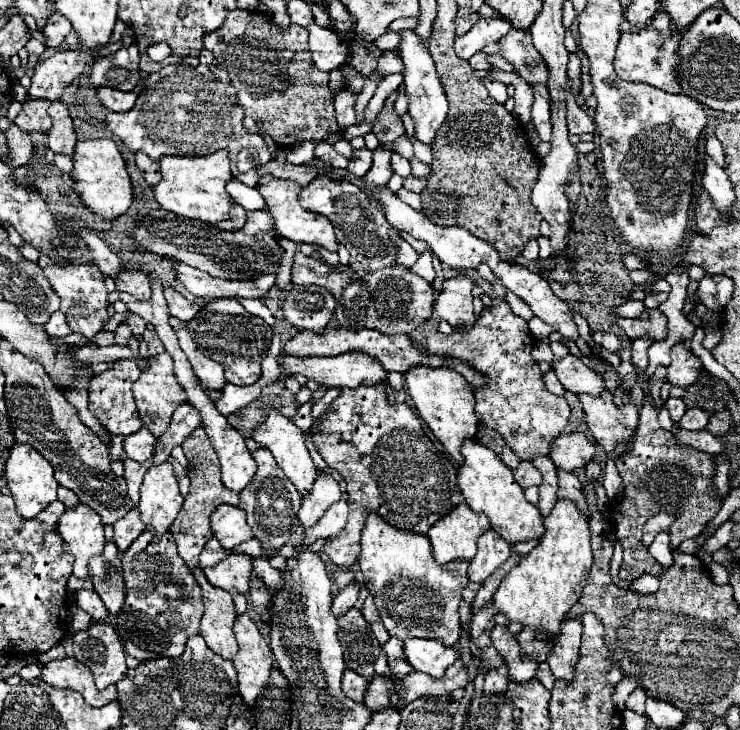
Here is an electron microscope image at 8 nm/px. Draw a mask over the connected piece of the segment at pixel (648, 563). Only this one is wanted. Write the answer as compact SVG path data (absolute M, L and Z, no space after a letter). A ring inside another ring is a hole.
M649 402L643 404L639 412L637 432L633 436L631 450L615 460L617 470L623 478L625 492L623 500L613 502L609 508L613 530L623 546L623 564L619 570L622 580L633 581L642 574L659 574L661 564L647 552L641 542L641 524L653 518L657 512L669 512L675 516L671 526L671 548L675 550L685 538L693 538L703 532L703 528L721 510L721 498L713 498L713 478L715 460L707 452L695 450L675 442L673 432L667 432L657 422L657 408Z

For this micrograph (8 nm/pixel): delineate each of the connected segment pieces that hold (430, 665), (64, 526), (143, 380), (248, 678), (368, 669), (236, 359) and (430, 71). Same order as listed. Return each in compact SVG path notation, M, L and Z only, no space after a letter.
M423 638L405 640L403 652L415 670L425 672L433 678L441 678L447 666L451 666L459 658L455 648L447 648L439 640L423 640Z
M79 504L75 508L65 510L65 514L59 518L57 530L61 532L61 538L69 542L71 552L75 556L73 574L77 578L89 580L87 564L93 556L101 556L107 542L103 534L101 516L97 516L97 512L89 506Z
M167 352L149 358L149 368L143 370L141 372L141 378L133 384L133 398L137 402L139 416L141 416L143 424L149 428L149 432L153 436L159 438L169 428L169 422L171 422L173 412L181 404L187 402L187 396L185 396L183 388L179 386L179 382L175 380L175 374L173 374L173 358Z
M247 614L237 616L233 632L239 642L239 652L233 658L239 676L239 694L249 710L253 710L255 700L265 690L265 680L269 680L273 670L273 652Z
M351 608L345 616L337 618L337 624L339 624L337 636L345 650L347 668L355 670L365 678L373 678L375 676L373 664L381 654L381 644L373 636L363 614Z
M219 298L201 306L201 312L187 324L197 350L225 368L227 382L235 386L249 386L261 376L261 362L269 352L273 328L259 316L249 314L237 300Z
M403 30L401 32L401 56L405 62L405 90L409 92L409 116L415 122L415 138L421 140L423 144L433 144L435 134L439 126L445 122L447 116L447 96L445 90L441 88L441 80L435 72L433 58L427 50L427 46L417 38L413 30Z

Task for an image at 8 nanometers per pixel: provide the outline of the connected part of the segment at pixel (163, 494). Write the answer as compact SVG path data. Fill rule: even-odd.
M169 462L155 464L147 470L141 484L141 520L147 530L163 536L183 506L183 496Z

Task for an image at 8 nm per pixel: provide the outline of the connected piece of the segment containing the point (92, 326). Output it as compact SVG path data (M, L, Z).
M41 253L37 264L45 272L49 284L61 298L61 312L67 318L67 324L71 326L73 332L83 334L85 338L93 340L95 334L103 328L103 324L109 320L107 314L107 290L103 286L103 274L97 266L83 266L83 264L57 264L46 254Z

